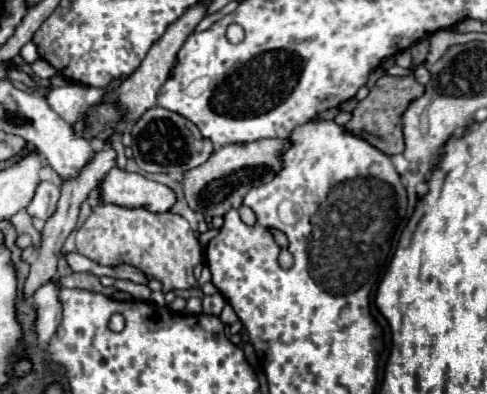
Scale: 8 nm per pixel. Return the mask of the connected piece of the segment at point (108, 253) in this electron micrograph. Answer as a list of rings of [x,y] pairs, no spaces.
[[[97,190],[87,198],[93,208],[93,214],[77,230],[77,252],[91,258],[103,266],[121,266],[131,264],[141,268],[149,278],[157,278],[163,284],[163,290],[187,290],[197,288],[199,282],[193,276],[193,268],[203,263],[204,252],[199,246],[195,232],[183,216],[163,212],[153,214],[143,208],[121,208],[111,204],[99,204]]]

